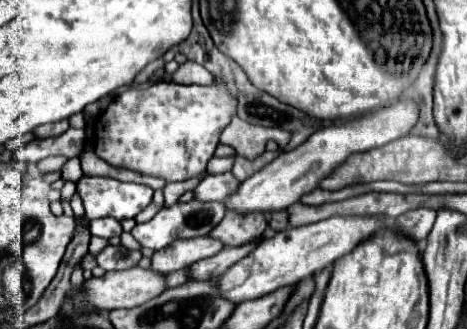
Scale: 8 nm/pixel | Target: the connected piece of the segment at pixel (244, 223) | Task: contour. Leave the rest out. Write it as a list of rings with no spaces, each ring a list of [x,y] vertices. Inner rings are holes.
[[[225,213],[223,221],[211,231],[211,237],[221,239],[229,247],[237,247],[255,241],[265,229],[265,213]]]

